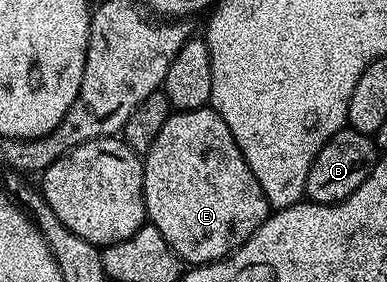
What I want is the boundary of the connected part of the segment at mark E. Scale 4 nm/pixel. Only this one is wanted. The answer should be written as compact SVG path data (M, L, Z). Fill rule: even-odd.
M213 108L172 112L171 117L165 119L165 127L157 131L157 139L153 139L153 147L149 147L142 162L147 221L165 235L165 243L169 243L180 261L188 266L208 265L210 261L229 256L255 234L257 227L261 227L269 215L265 191L261 191L257 175L249 171L249 163L245 163L245 155L241 155L241 147L237 147L233 131L229 131L225 119L221 119Z

